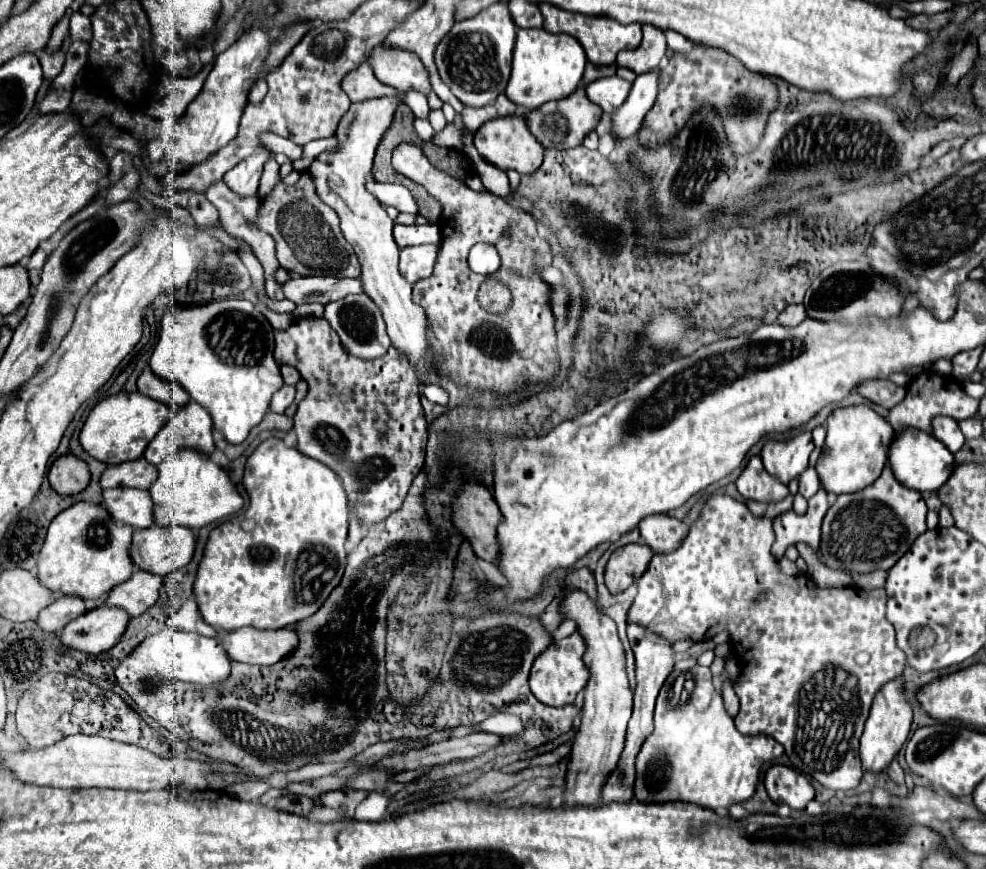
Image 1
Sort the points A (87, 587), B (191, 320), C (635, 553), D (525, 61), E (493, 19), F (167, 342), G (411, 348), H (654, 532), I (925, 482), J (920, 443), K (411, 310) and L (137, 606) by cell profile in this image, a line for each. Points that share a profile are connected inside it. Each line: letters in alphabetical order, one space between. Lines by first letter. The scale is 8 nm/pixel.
A
B F
C
D
E
G K
H
I J
L

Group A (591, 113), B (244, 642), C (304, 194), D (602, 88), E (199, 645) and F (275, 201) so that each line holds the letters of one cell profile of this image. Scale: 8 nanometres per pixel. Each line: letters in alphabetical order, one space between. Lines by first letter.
A
B
C F
D
E

